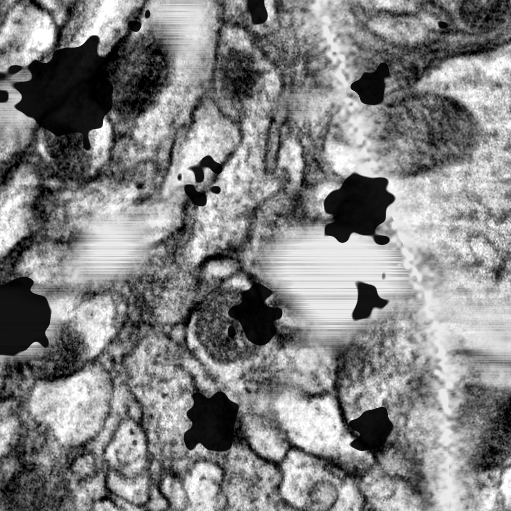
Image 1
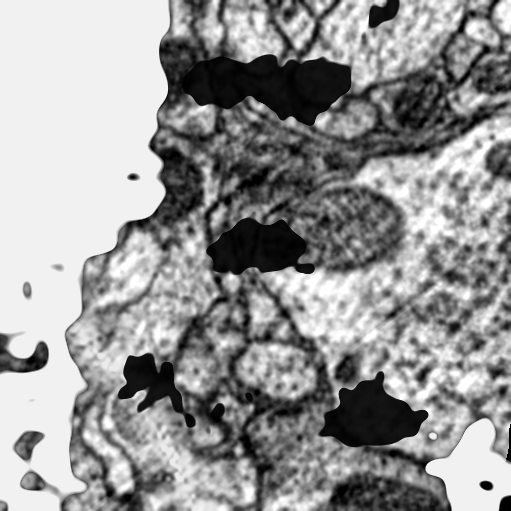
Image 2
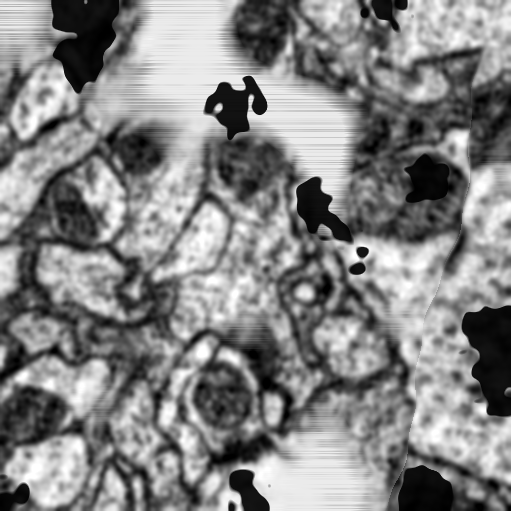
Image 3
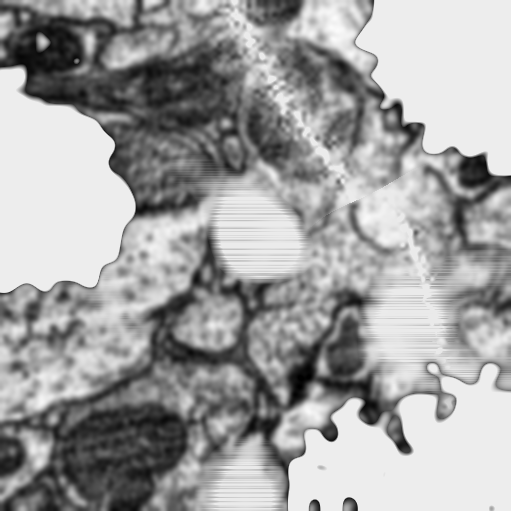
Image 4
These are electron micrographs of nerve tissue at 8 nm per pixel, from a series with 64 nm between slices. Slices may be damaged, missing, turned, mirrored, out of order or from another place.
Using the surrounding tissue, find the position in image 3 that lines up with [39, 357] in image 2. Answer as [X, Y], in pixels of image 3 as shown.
[122, 339]

